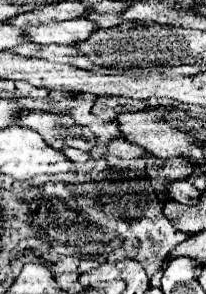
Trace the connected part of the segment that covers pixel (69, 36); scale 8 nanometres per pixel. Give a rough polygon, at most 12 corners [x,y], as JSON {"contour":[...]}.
{"contour":[[87,20],[23,28],[33,44],[79,44],[95,32]]}

